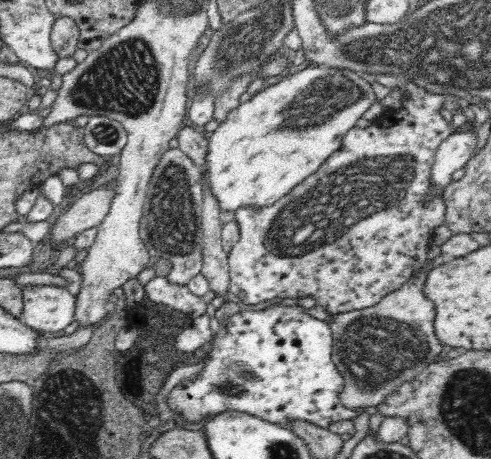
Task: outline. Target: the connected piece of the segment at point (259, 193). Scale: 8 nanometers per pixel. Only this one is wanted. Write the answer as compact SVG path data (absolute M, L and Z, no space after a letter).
M313 64L311 67L304 65L296 69L293 74L285 77L284 80L262 89L255 94L251 100L243 102L239 108L230 110L225 120L218 124L216 130L212 133L207 133L208 147L204 160L204 170L206 170L204 172L204 180L208 182L208 190L210 190L216 198L220 211L235 212L237 208L243 208L243 206L265 208L265 206L275 204L276 200L291 192L304 178L313 174L321 166L321 163L327 160L333 152L339 150L343 136L346 135L346 132L350 128L355 126L357 120L359 120L359 118L363 116L363 113L375 102L377 102L377 99L373 88L365 79L357 75L355 71Z

